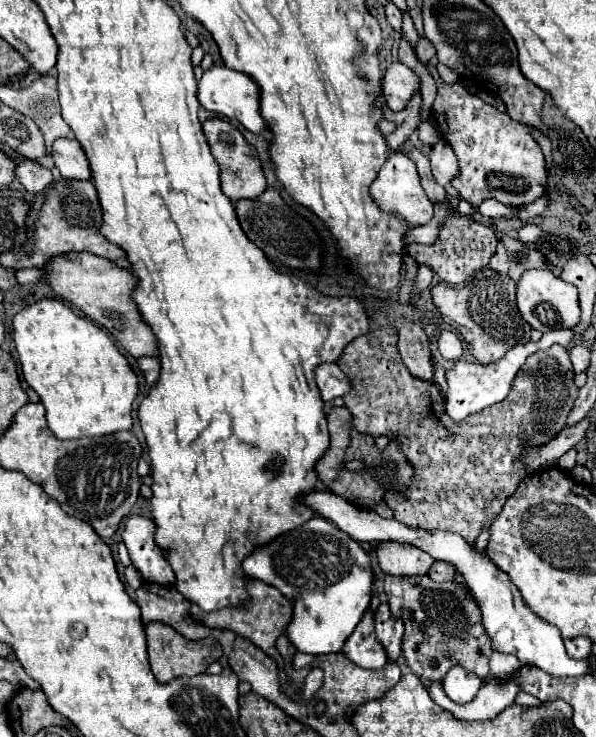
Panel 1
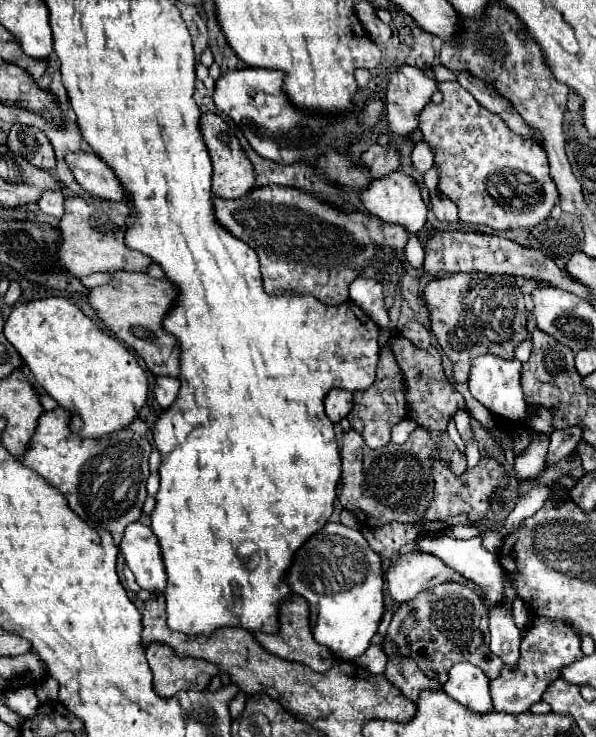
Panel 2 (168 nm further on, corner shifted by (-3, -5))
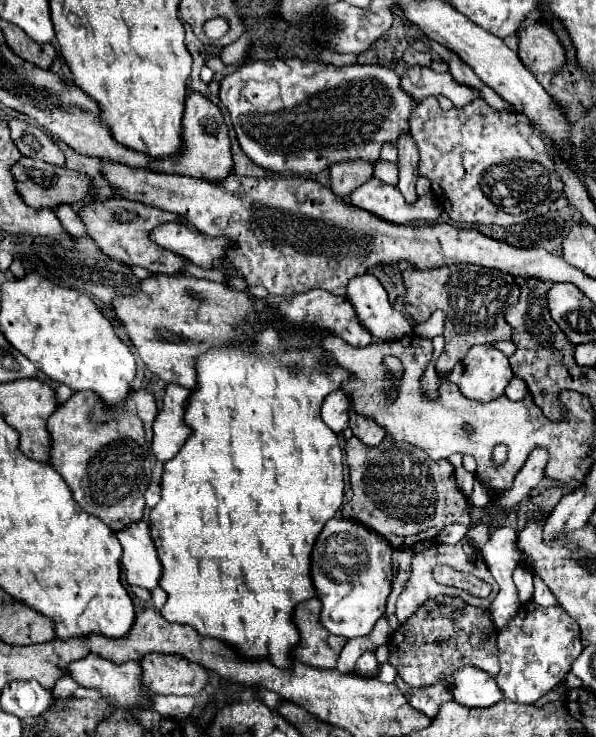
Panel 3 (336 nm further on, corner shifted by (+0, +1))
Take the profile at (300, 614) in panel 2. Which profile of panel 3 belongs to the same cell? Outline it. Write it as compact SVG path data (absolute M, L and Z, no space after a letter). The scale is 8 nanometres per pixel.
M309 598L307 602L297 604L293 612L293 622L299 630L301 640L293 648L293 658L315 668L335 668L335 662L347 638L331 636L319 624L319 612L321 602L317 598Z

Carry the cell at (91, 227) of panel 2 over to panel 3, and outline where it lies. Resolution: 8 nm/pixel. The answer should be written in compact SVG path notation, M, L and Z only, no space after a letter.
M109 198L105 202L91 202L79 208L79 218L85 224L87 236L99 246L99 250L111 258L117 260L119 264L129 264L129 266L141 266L153 274L177 274L183 268L183 258L159 248L153 244L147 236L149 232L165 222L181 222L171 212L141 204L141 202L131 202L125 198Z

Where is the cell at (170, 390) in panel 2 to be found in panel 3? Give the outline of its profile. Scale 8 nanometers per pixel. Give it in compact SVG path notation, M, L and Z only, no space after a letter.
M167 384L163 398L163 412L157 416L157 424L153 424L153 454L159 462L167 462L173 458L183 442L189 436L189 428L183 424L185 398L191 390L181 388L179 384Z

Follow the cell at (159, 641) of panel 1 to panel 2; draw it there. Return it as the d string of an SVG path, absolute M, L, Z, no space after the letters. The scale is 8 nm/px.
M150 644L146 650L146 660L154 674L154 692L164 698L174 696L180 690L202 692L220 672L218 666L210 662L178 658L172 648L164 644Z

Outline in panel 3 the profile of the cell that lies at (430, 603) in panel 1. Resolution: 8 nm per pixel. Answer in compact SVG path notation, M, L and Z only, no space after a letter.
M441 596L417 608L389 638L389 664L411 688L443 684L453 686L453 672L463 666L477 666L491 676L499 672L497 630L485 608L471 606L459 596Z

